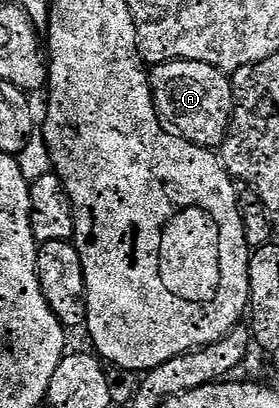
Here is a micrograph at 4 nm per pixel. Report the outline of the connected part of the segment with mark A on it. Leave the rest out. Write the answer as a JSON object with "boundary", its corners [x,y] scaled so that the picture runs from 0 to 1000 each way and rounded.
{"boundary":[[[613,147],[559,164],[563,186],[534,176],[534,206],[548,213],[563,292],[624,333],[652,333],[674,353],[710,353],[753,368],[789,365],[821,324],[821,297],[835,279],[835,208],[824,189],[789,167],[681,147]]]}

